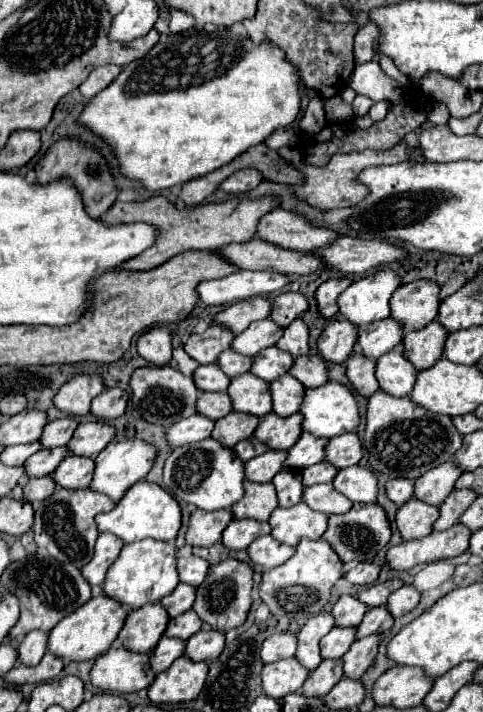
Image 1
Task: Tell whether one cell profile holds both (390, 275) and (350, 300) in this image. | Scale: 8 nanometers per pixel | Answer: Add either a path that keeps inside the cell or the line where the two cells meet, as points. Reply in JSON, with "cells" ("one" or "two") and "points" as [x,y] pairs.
{"cells":"one","points":[[359,291],[348,294]]}

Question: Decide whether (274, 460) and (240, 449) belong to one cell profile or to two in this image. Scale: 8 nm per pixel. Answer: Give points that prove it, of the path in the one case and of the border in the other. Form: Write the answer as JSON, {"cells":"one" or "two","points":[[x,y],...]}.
{"cells":"two","points":[[245,463],[248,462],[248,460],[251,460],[252,458],[259,456],[261,453],[266,452],[267,449]]}

